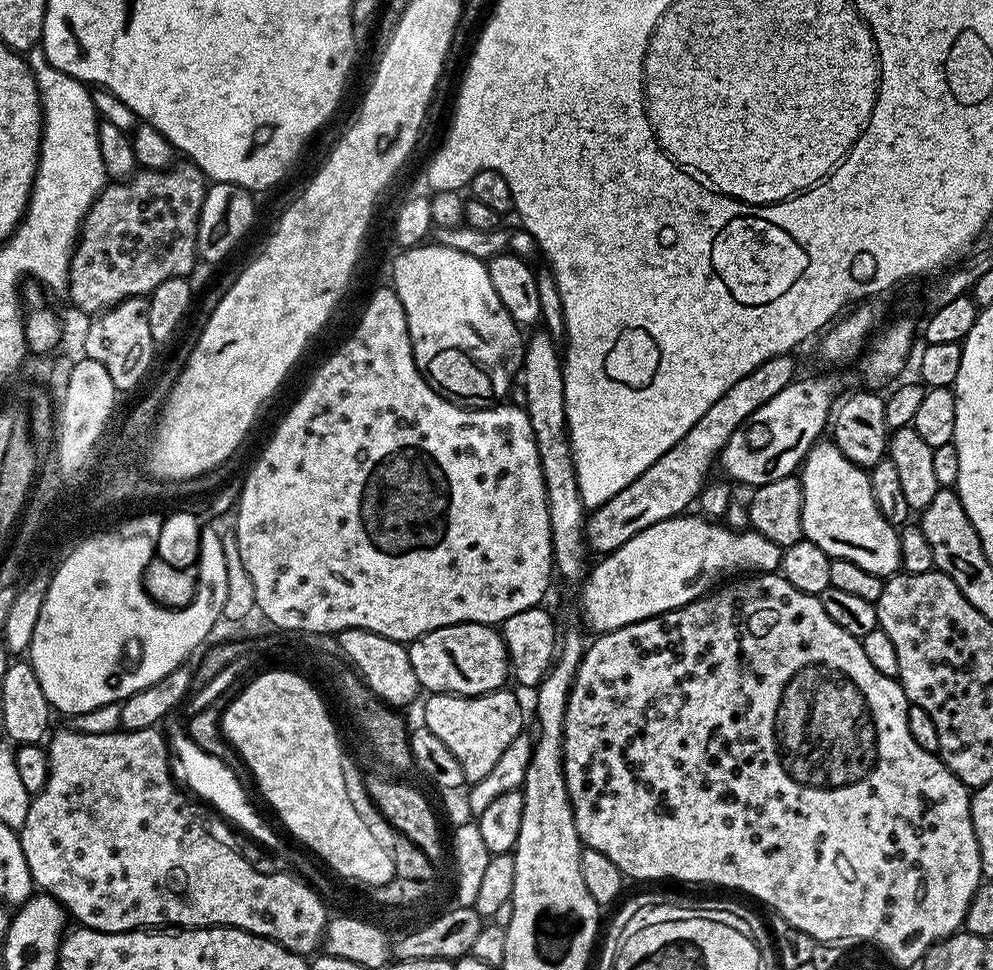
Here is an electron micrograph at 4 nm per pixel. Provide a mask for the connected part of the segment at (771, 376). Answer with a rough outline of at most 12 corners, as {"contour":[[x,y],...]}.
{"contour":[[791,355],[738,378],[626,490],[591,509],[596,554],[687,513],[738,430],[797,379]]}

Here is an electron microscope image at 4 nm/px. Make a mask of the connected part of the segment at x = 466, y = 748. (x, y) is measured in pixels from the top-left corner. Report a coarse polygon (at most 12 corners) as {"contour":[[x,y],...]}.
{"contour":[[509,690],[429,695],[422,724],[469,785],[525,731]]}

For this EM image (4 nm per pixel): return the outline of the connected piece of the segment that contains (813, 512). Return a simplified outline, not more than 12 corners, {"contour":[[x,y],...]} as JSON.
{"contour":[[817,442],[798,475],[804,539],[881,578],[900,533],[865,469]]}

